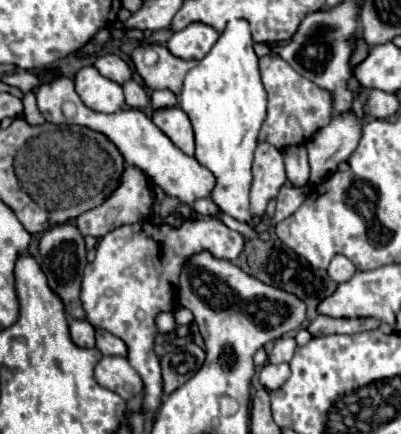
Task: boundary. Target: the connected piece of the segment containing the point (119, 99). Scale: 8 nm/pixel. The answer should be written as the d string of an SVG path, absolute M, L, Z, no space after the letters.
M93 65L83 67L75 75L75 91L89 109L99 113L115 113L125 105L123 87L105 79Z

